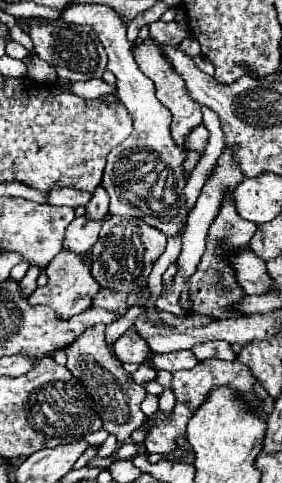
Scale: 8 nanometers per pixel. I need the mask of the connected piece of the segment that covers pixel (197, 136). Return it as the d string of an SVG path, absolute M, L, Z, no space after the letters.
M202 125L202 127L196 127L190 135L188 135L188 141L186 141L186 149L196 149L200 153L204 153L204 147L206 147L206 141L208 141L208 129Z

